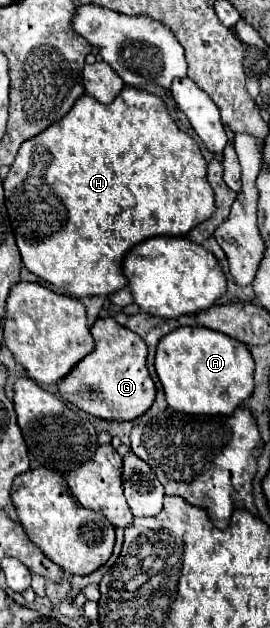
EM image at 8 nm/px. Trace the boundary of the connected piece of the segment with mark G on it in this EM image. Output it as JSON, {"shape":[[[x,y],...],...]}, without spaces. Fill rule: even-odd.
{"shape":[[[114,318],[96,320],[90,332],[94,338],[94,352],[84,356],[76,368],[72,368],[66,378],[58,382],[60,396],[102,420],[134,420],[142,416],[152,406],[156,396],[154,380],[146,370],[144,340],[132,330],[120,326]],[[94,380],[98,380],[98,388]]]}

